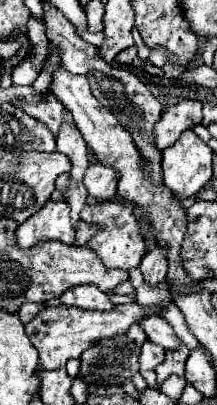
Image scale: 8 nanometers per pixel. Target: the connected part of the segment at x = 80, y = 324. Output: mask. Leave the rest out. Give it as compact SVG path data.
M138 303L114 305L114 309L108 311L108 313L88 311L88 309L78 309L78 307L66 307L66 305L42 307L38 311L38 315L24 329L26 329L26 335L30 337L32 345L38 349L38 355L40 355L38 367L52 371L52 369L64 367L68 359L78 359L96 341L100 341L104 337L112 337L116 333L126 333L132 323L136 323L138 319L150 315L150 313L158 313L158 311L156 309L144 309Z

